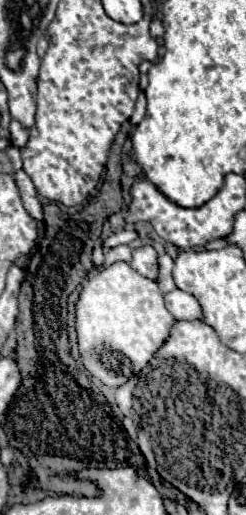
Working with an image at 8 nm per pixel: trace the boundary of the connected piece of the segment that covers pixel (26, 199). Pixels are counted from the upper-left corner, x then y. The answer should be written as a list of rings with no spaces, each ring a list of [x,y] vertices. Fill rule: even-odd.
[[[17,173],[17,187],[21,191],[21,197],[23,197],[23,203],[25,203],[25,209],[29,211],[31,217],[35,217],[37,221],[43,219],[43,211],[41,211],[41,203],[39,203],[39,197],[37,197],[37,191],[31,183],[29,177],[25,177],[25,173]]]

